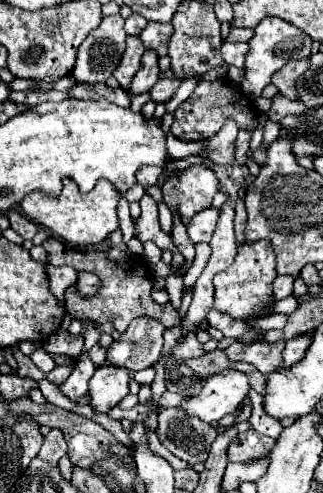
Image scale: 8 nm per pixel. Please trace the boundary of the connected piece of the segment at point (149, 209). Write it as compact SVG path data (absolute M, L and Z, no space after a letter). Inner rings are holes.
M145 193L139 203L141 203L141 215L135 221L135 235L137 235L137 239L139 241L153 241L159 249L163 249L163 251L171 249L173 255L177 255L177 249L175 249L175 245L171 241L171 235L161 231L159 211L157 211L155 199L149 193Z

